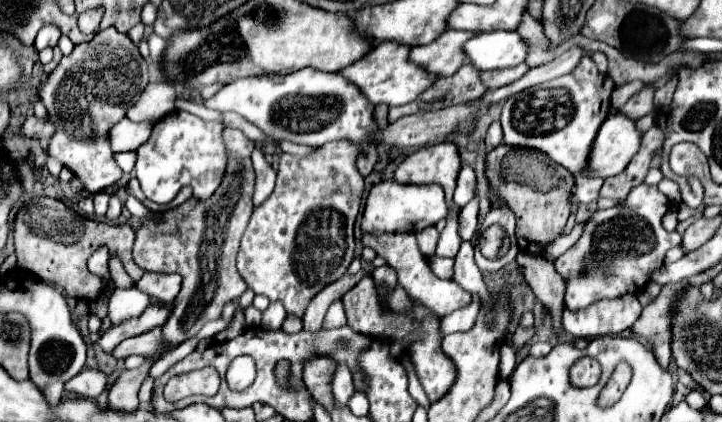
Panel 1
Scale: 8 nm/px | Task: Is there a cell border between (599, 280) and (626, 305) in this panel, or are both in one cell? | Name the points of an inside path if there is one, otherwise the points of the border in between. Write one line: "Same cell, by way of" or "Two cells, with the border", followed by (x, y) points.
Two cells, with the border (565, 308), (579, 311), (602, 299), (615, 299), (622, 295), (637, 294)

